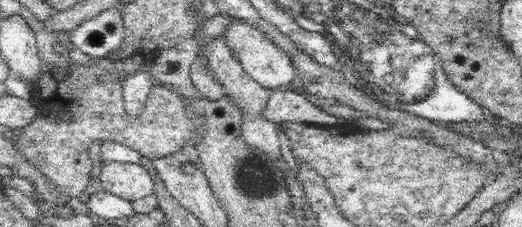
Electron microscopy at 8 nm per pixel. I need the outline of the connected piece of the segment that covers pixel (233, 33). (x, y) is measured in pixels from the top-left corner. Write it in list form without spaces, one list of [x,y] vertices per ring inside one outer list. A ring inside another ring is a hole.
[[[237,18],[225,31],[224,36],[230,51],[240,61],[246,76],[254,79],[260,86],[271,90],[284,89],[297,76],[288,53],[271,42],[268,34],[261,32],[260,27]]]

